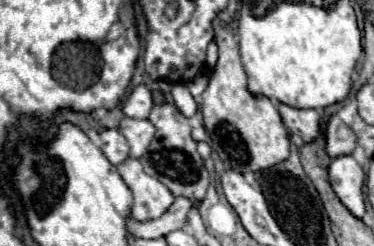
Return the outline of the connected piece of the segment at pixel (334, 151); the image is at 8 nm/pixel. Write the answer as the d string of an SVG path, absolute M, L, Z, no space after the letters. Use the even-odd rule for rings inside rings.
M332 114L326 124L326 152L330 158L352 154L356 146L354 132L338 118L338 114Z

